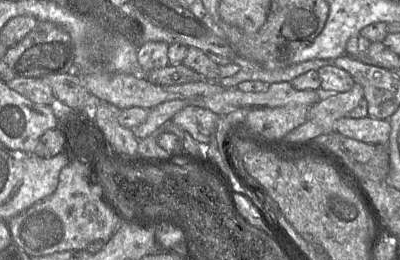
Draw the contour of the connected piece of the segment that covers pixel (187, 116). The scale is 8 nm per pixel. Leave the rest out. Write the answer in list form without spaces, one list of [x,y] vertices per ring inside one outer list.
[[[186,106],[171,119],[172,123],[187,131],[200,145],[207,145],[215,132],[220,116],[213,111]]]

